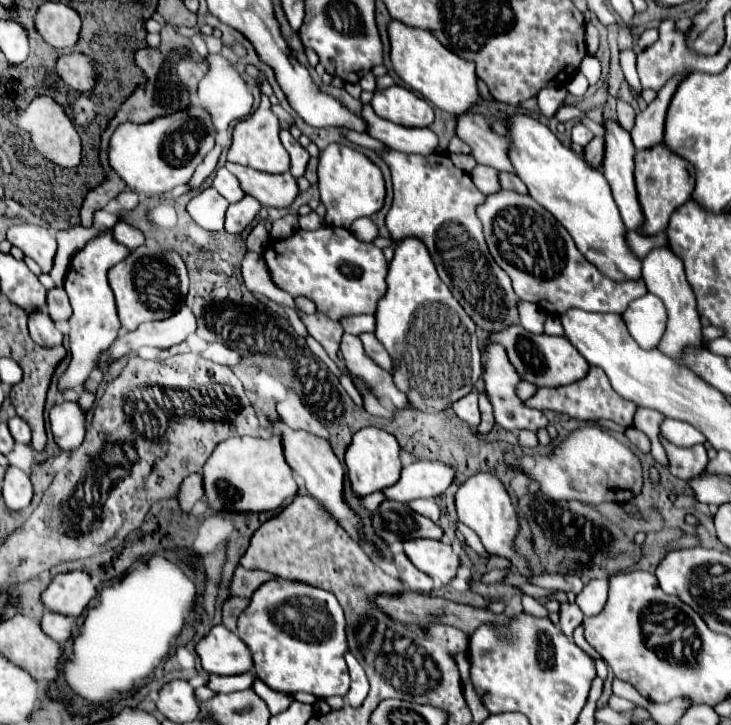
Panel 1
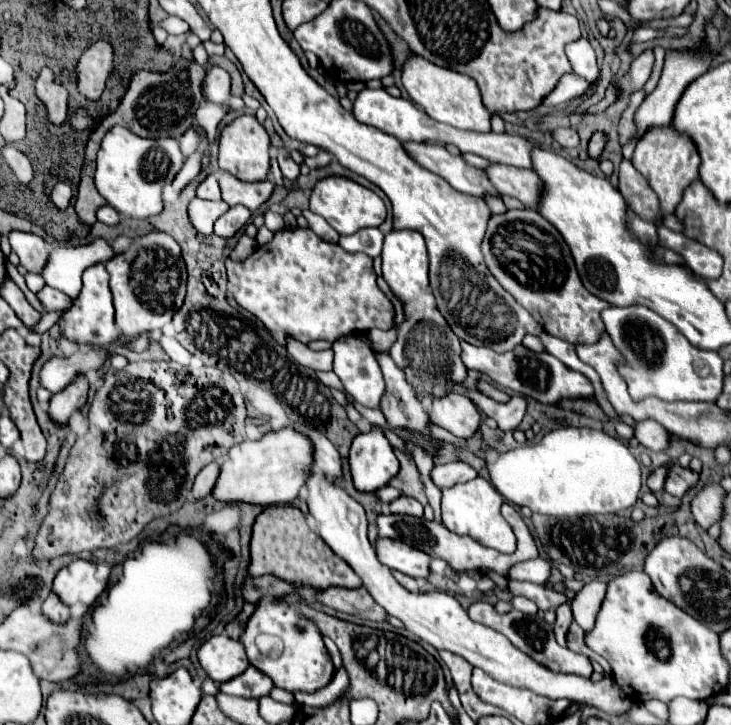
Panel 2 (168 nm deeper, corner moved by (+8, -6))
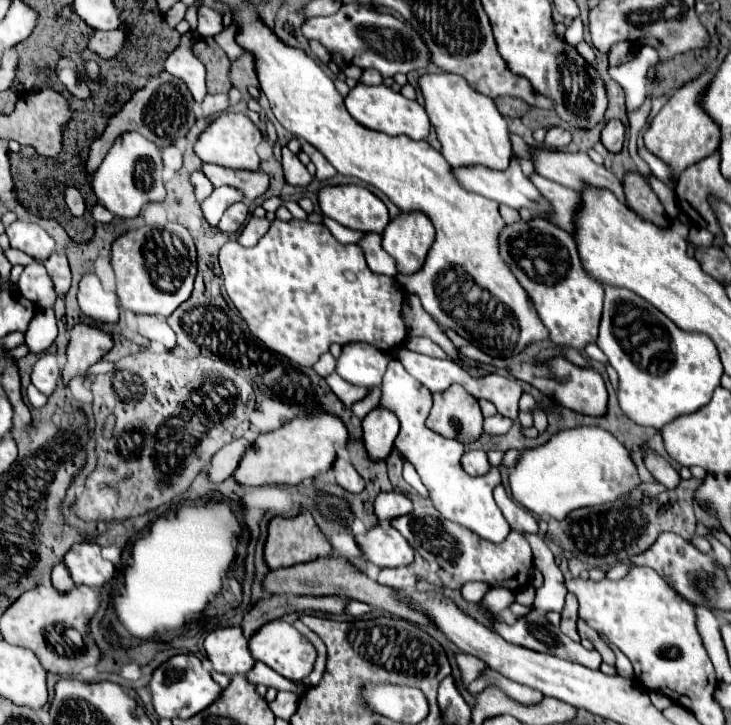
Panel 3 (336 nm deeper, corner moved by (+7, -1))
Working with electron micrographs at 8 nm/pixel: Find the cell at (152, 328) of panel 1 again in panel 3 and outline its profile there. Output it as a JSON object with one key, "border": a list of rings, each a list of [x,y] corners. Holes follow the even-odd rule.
{"border":[[[44,355],[32,369],[32,385],[46,397],[54,393],[60,379],[60,367],[54,355]]]}

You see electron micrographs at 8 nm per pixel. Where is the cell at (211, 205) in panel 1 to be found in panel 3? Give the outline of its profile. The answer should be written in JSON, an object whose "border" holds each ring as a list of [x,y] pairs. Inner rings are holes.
{"border":[[[218,187],[212,191],[212,195],[208,199],[204,199],[202,203],[202,211],[204,211],[204,217],[206,221],[216,227],[222,213],[232,205],[232,203],[238,203],[238,201],[244,201],[244,195],[238,191],[238,189],[232,189],[232,187]]]}

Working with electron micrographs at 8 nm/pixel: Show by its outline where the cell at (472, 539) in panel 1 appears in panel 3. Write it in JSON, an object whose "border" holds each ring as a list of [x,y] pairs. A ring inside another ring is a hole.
{"border":[[[338,373],[328,375],[326,381],[328,381],[330,389],[338,395],[338,399],[340,399],[346,407],[352,407],[356,401],[360,401],[360,399],[366,395],[366,389],[360,389],[360,387],[356,387],[356,385],[354,385],[354,387],[348,385],[348,381],[340,379]]]}

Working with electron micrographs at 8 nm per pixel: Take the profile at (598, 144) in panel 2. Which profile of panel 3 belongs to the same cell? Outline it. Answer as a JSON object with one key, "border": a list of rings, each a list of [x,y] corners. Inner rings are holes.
{"border":[[[612,119],[606,123],[606,127],[602,129],[602,143],[608,151],[612,153],[618,153],[622,149],[622,143],[624,143],[624,133],[626,133],[626,127],[620,119]]]}

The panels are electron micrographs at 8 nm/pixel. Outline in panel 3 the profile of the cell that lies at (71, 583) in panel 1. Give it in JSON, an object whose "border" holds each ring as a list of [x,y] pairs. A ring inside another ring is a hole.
{"border":[[[82,541],[72,545],[64,563],[68,565],[76,585],[84,583],[90,587],[102,587],[114,577],[114,565],[102,557],[98,543]]]}

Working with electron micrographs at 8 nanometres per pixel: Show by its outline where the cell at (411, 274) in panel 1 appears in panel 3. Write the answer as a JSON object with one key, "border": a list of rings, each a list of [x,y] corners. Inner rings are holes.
{"border":[[[402,211],[382,233],[382,247],[396,259],[400,273],[420,271],[432,243],[434,225],[420,211]]]}

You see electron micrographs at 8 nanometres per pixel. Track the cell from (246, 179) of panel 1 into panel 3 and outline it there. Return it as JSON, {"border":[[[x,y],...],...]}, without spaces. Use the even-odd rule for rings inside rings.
{"border":[[[202,165],[202,173],[210,179],[214,187],[230,185],[244,193],[246,201],[254,201],[268,189],[268,175],[264,171],[246,171],[246,169],[224,169],[220,165]]]}

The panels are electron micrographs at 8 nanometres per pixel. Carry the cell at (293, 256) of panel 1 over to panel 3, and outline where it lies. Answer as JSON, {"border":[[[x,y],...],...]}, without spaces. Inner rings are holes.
{"border":[[[274,219],[256,247],[246,249],[238,241],[228,241],[220,249],[220,267],[226,293],[240,311],[250,333],[270,351],[280,353],[298,365],[314,365],[320,355],[328,353],[332,343],[348,345],[360,341],[376,345],[380,351],[392,351],[392,347],[398,349],[406,341],[406,325],[402,321],[406,291],[396,279],[372,273],[364,261],[362,247],[342,245],[322,223],[298,219],[284,223]]]}

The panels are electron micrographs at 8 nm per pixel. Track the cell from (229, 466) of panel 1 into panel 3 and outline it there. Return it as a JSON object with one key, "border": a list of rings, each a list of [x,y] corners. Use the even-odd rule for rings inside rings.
{"border":[[[318,413],[308,417],[296,417],[290,423],[284,423],[276,431],[268,431],[256,437],[254,445],[242,457],[236,469],[236,481],[240,485],[298,485],[304,479],[314,479],[320,471],[328,471],[336,459],[336,443],[348,443],[348,429],[340,417],[332,417],[332,413]]]}

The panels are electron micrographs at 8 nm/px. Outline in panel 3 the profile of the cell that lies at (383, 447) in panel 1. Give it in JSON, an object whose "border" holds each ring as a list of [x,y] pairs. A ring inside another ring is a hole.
{"border":[[[378,405],[372,409],[364,421],[364,445],[372,459],[386,459],[392,451],[396,433],[398,433],[398,417],[390,411]]]}

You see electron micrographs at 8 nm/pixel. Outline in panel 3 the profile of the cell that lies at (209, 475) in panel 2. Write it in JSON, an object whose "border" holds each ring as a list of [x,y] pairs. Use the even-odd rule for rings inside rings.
{"border":[[[236,439],[228,445],[224,445],[214,457],[212,457],[212,463],[208,467],[208,475],[214,483],[222,483],[224,479],[228,479],[234,471],[236,471],[236,465],[240,463],[240,457],[246,453],[248,445],[252,445],[250,439]]]}

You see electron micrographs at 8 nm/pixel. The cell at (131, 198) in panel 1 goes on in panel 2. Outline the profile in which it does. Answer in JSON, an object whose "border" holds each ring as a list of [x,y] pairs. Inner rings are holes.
{"border":[[[101,206],[99,210],[97,210],[97,220],[101,220],[101,222],[105,222],[105,224],[119,224],[119,220],[121,220],[121,214],[113,208],[113,206]]]}

